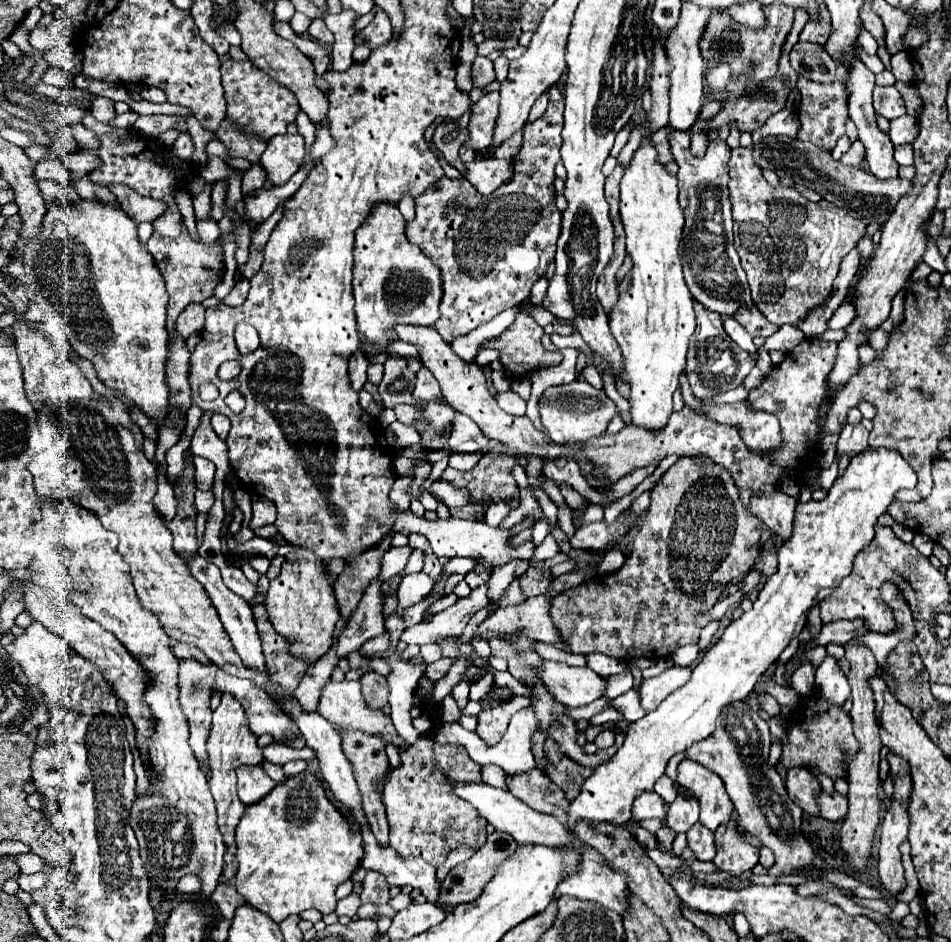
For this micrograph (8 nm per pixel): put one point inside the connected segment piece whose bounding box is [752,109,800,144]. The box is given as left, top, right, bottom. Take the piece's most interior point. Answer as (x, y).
(785, 122)

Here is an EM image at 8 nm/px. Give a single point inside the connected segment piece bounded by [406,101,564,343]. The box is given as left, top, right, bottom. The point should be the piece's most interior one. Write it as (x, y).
(490, 250)

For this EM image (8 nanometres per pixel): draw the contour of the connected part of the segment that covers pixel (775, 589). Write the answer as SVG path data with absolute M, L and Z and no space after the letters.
M866 447L862 453L850 459L848 467L844 469L842 475L836 477L832 489L822 501L808 501L808 503L798 501L792 539L782 543L782 547L778 549L778 571L764 583L762 591L758 593L758 599L754 601L752 611L744 613L738 621L732 621L726 627L718 643L704 653L702 661L696 665L686 685L682 685L672 695L668 695L644 719L628 725L628 729L624 731L626 733L624 745L616 751L616 755L608 763L600 765L592 773L592 777L586 779L580 795L570 803L568 827L574 827L576 821L580 819L626 825L626 821L630 819L634 797L654 787L656 779L664 775L666 763L674 753L684 751L694 741L700 741L712 735L716 717L724 705L750 695L758 677L780 657L780 653L788 647L788 643L800 635L800 631L804 629L808 611L816 607L822 599L826 599L834 591L834 587L840 583L840 579L844 579L844 575L852 571L854 555L860 553L874 539L876 519L886 513L896 493L900 489L914 489L914 487L916 487L916 473L898 451L892 451L886 447L878 447L878 449Z

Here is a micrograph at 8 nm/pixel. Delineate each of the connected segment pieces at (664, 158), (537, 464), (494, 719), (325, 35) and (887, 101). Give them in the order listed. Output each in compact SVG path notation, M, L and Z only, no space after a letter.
M668 125L668 127L662 127L658 129L654 135L652 135L652 141L656 143L656 151L660 155L660 163L670 163L674 157L672 157L672 149L670 149L670 139L668 135L672 133L674 129Z
M527 457L526 473L529 477L539 478L542 475L542 460L539 457Z
M514 695L514 703L498 703L492 709L484 709L478 715L476 733L486 745L496 745L508 727L508 719L522 707L528 707L528 699L522 695Z
M318 17L318 19L312 21L308 33L310 33L314 39L322 41L326 47L332 47L332 43L334 43L334 35L332 35L332 31L324 25L324 19L322 19L322 17Z
M876 85L872 94L873 107L878 115L884 115L888 121L900 115L906 115L904 99L895 86Z

